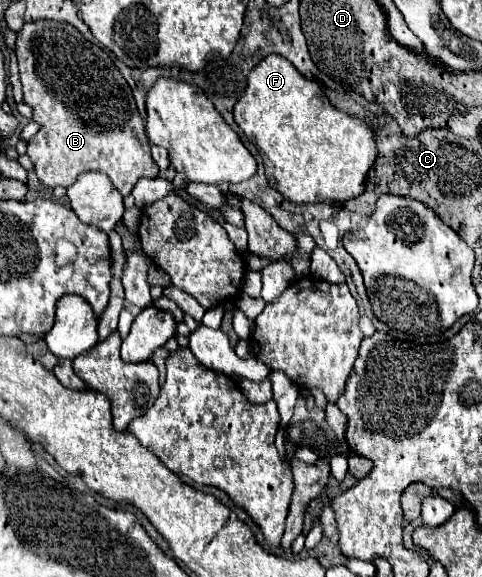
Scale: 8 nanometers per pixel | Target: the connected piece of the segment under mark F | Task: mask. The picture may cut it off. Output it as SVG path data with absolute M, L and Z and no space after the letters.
M268 55L250 71L248 87L232 113L244 135L260 149L268 183L286 199L292 199L292 203L342 205L348 199L362 195L368 169L376 161L376 143L370 127L364 121L332 107L322 87L300 75L284 57Z

